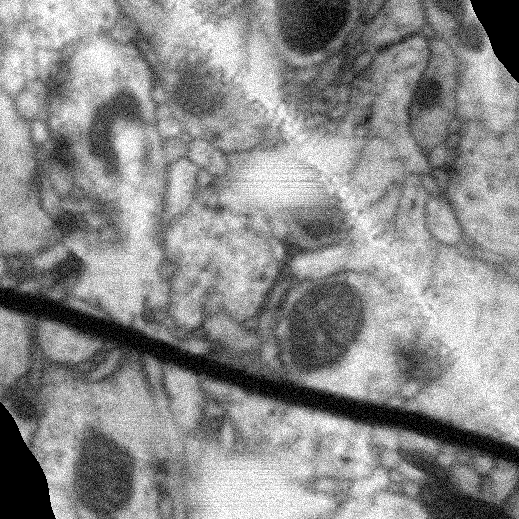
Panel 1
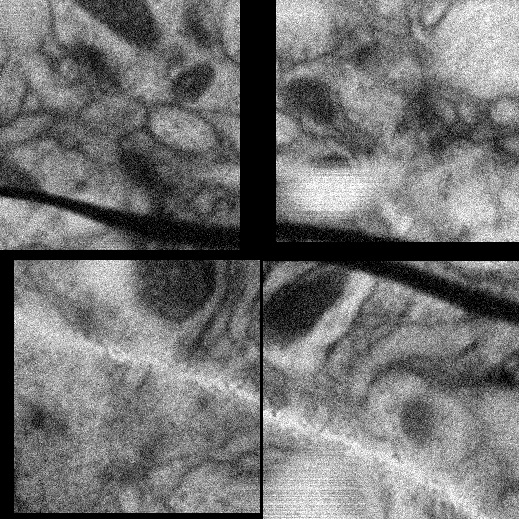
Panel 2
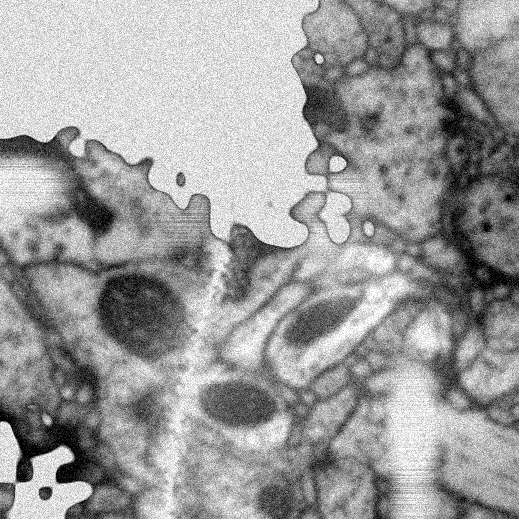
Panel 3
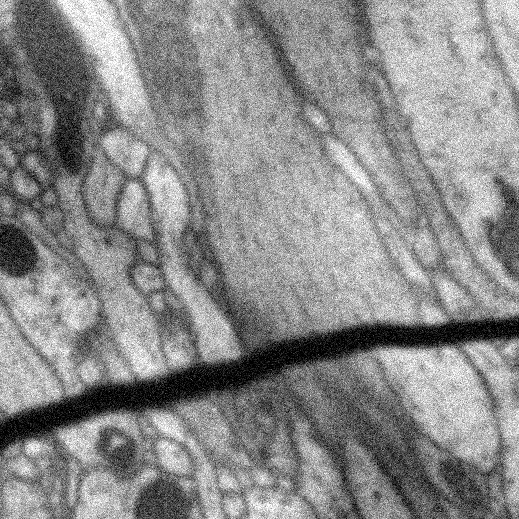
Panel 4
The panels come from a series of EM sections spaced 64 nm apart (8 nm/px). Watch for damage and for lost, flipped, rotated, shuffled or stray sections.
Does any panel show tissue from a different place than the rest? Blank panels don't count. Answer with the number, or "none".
4

